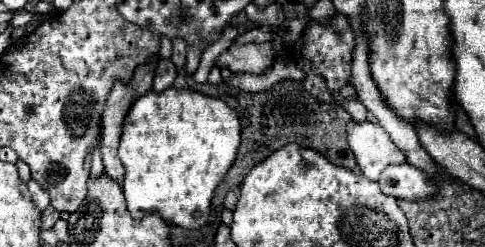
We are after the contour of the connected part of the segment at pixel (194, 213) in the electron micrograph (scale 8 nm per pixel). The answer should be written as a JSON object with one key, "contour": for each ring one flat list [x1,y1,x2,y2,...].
{"contour":[[190,89,146,93,134,101,120,139,120,159,126,169,124,197,134,219,158,213,184,229,206,225,216,187,236,161,240,117,224,101]]}

